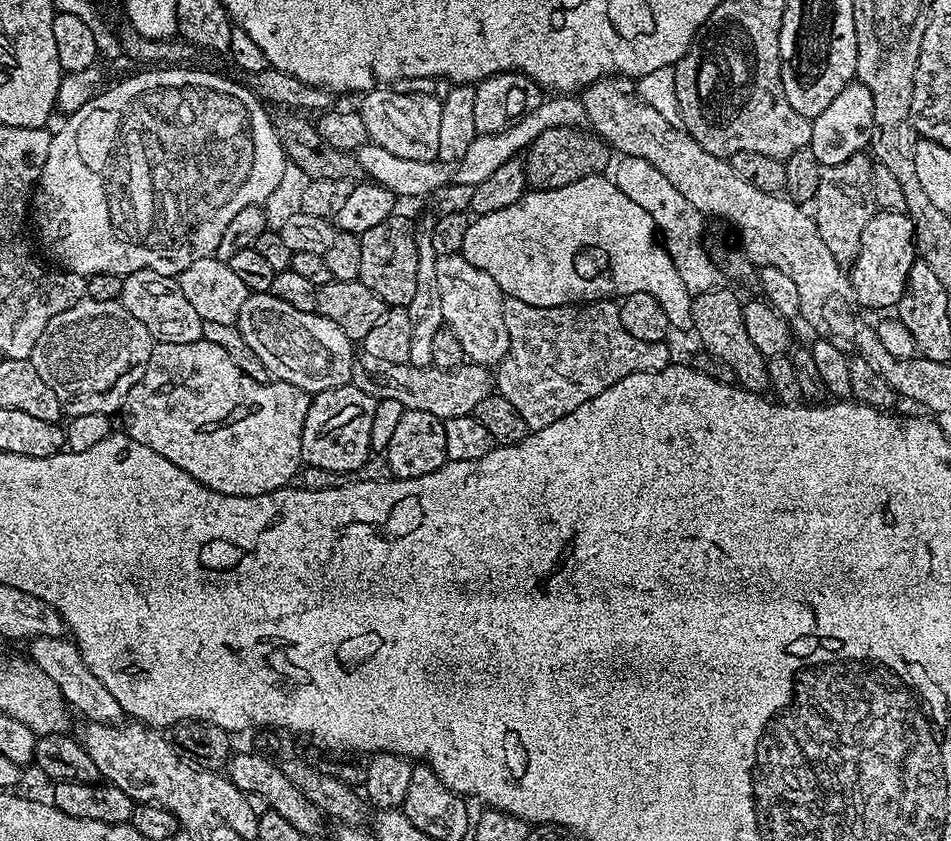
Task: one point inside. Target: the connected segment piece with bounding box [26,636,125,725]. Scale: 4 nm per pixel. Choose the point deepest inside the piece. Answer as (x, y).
(59, 657)

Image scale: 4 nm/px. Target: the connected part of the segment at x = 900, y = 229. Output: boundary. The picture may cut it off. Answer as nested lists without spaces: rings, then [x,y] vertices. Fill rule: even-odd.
[[[877,211],[872,221],[862,230],[862,242],[850,277],[854,294],[861,309],[895,309],[906,290],[910,266],[917,260],[916,231],[907,212]]]

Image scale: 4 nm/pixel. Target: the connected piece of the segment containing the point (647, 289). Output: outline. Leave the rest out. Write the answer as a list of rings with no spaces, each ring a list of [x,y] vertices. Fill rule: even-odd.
[[[604,174],[587,176],[578,182],[570,182],[570,186],[525,191],[524,197],[514,202],[514,206],[476,216],[469,223],[466,242],[462,242],[460,252],[470,266],[478,266],[478,270],[490,274],[505,297],[518,298],[518,302],[557,308],[563,304],[650,294],[660,300],[673,329],[691,329],[693,293],[686,290],[668,249],[658,242],[656,223],[638,202],[622,194],[615,179],[608,178]]]

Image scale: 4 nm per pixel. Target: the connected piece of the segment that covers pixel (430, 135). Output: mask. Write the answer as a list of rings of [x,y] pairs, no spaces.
[[[377,86],[372,91],[363,93],[361,100],[364,101],[358,105],[358,111],[363,125],[366,126],[366,134],[371,143],[382,146],[382,150],[390,150],[390,154],[396,155],[397,158],[411,158],[414,162],[430,162],[437,159],[438,129],[442,118],[441,97],[439,95],[417,91],[404,93],[388,86]]]

